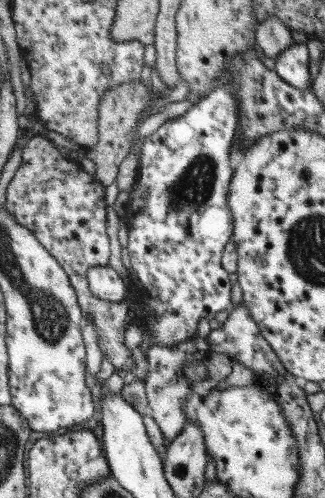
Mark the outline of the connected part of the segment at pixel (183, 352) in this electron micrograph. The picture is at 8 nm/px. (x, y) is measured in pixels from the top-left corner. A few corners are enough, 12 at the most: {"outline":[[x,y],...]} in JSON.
{"outline":[[208,319],[197,341],[148,349],[148,406],[169,445],[189,422],[193,391],[182,367],[211,350]]}

